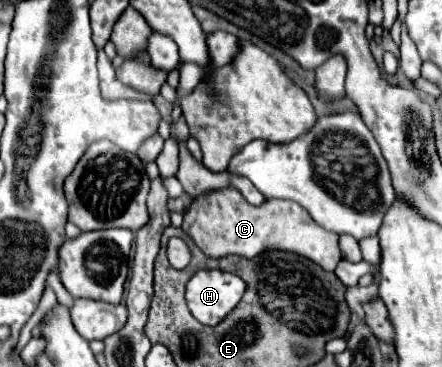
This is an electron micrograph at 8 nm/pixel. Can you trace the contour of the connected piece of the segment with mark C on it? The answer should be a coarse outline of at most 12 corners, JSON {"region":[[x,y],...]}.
{"region":[[197,196],[183,230],[211,258],[297,252],[335,272],[339,236],[289,200]]}

